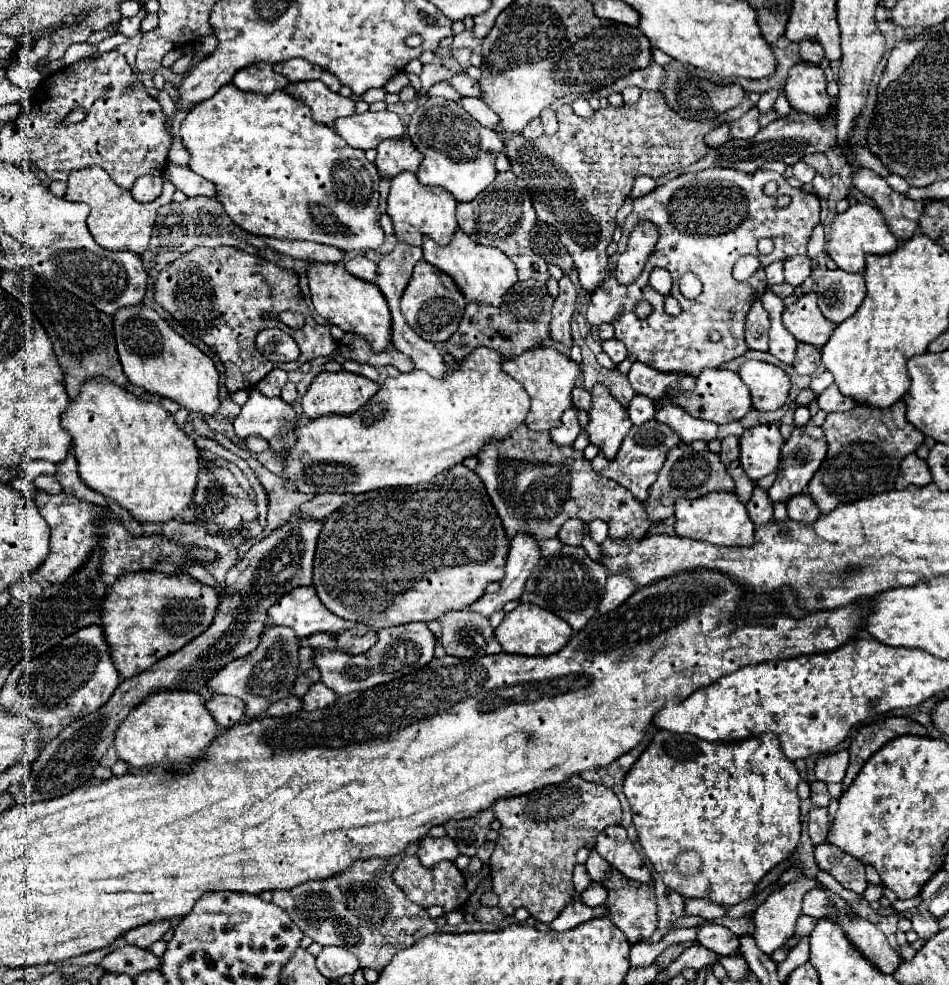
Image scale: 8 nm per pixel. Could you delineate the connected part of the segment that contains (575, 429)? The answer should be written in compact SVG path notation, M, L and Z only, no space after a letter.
M570 407L570 409L562 415L562 419L560 419L560 421L562 421L560 427L556 427L556 429L550 431L550 439L552 439L556 445L572 445L572 443L576 441L576 437L580 435L582 427L580 427L580 423L578 423L576 413L578 413L578 407Z

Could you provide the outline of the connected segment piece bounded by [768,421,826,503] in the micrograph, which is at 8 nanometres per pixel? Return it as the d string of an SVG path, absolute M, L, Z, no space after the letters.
M808 421L802 427L794 427L780 455L782 455L782 461L778 467L778 477L774 485L768 489L768 495L774 503L788 501L792 495L802 493L806 489L806 483L810 483L810 479L814 477L814 471L818 471L818 467L822 465L822 459L826 457L826 437L822 435L822 427L814 425L812 421Z

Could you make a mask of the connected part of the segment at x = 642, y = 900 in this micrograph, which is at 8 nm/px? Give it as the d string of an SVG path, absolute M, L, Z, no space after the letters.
M614 867L612 871L608 871L610 877L602 879L604 889L608 891L608 897L604 901L604 907L608 907L608 919L626 933L630 945L638 943L640 939L648 939L652 937L652 933L656 931L656 897L654 897L654 881L650 883L638 883L632 879L626 879L622 873L618 873Z

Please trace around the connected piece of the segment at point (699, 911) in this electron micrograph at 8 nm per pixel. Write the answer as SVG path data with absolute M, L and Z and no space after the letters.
M686 899L684 911L686 911L686 915L698 915L706 921L714 921L714 919L726 915L728 907L722 907L710 899Z

